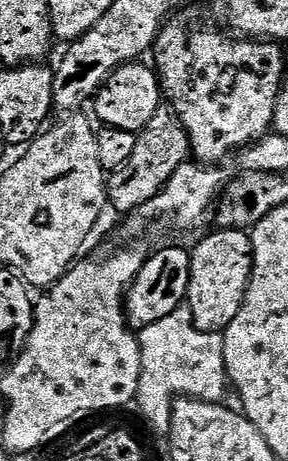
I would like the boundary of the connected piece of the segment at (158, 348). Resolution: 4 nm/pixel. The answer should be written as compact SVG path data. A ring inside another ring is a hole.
M188 306L171 310L167 318L159 318L159 322L140 329L139 339L143 362L135 404L141 407L142 418L155 431L168 433L173 402L178 398L206 400L212 404L226 399L225 337L220 332L199 330Z

